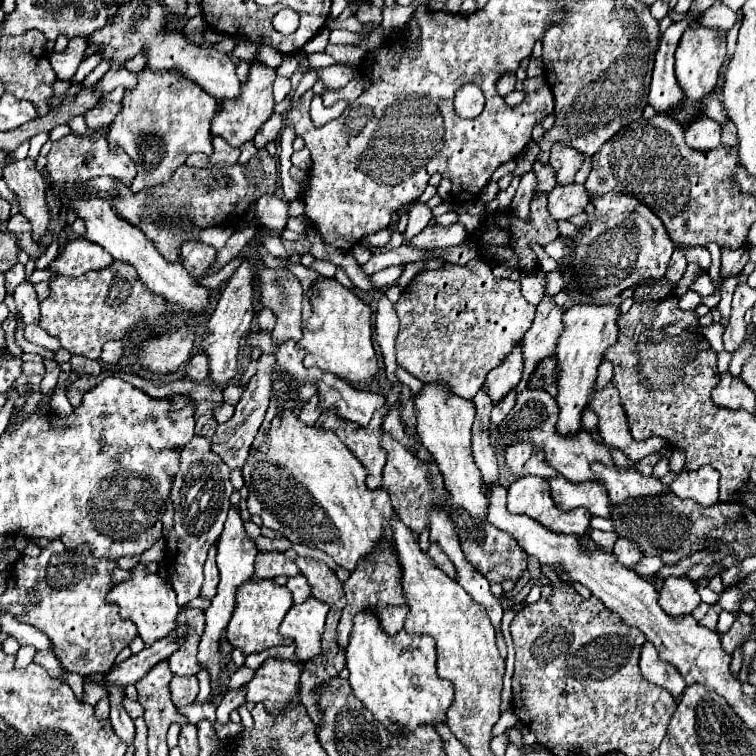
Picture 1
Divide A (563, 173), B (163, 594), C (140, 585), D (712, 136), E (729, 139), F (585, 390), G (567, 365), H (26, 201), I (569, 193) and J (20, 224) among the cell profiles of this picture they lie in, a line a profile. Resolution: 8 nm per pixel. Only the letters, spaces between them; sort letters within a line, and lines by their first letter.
A
B C
D
E
F G
H
I
J

